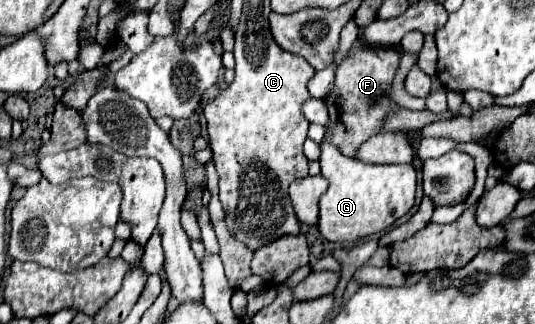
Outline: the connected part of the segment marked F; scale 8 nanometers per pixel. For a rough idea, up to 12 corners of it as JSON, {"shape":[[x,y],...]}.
{"shape":[[355,43],[325,99],[347,157],[379,131],[399,53]]}

